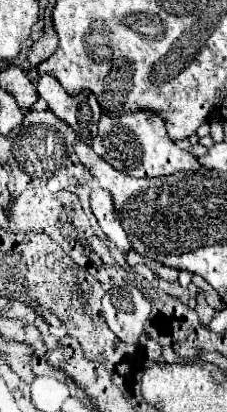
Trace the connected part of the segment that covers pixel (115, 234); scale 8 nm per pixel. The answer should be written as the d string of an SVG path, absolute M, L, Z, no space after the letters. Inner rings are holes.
M94 186L92 194L90 194L90 206L92 206L92 212L98 218L98 224L104 230L104 234L118 246L118 250L122 250L126 254L130 248L130 240L128 240L126 232L122 230L122 224L114 212L114 200L112 200L110 192Z

